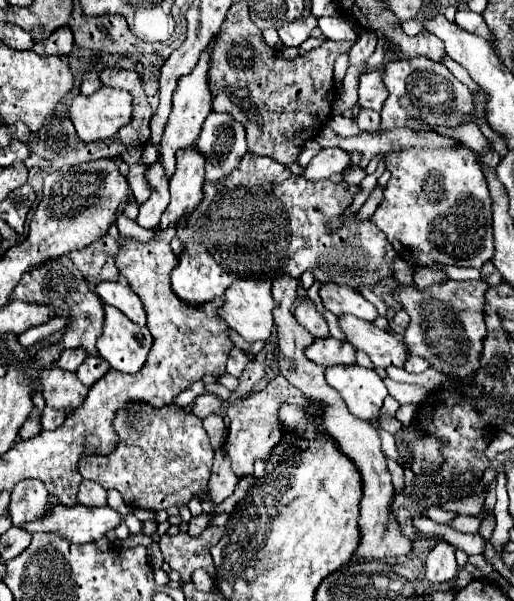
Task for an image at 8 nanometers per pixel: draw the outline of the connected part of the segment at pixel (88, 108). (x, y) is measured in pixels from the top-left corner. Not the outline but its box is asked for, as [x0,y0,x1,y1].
[69,86,133,142]

